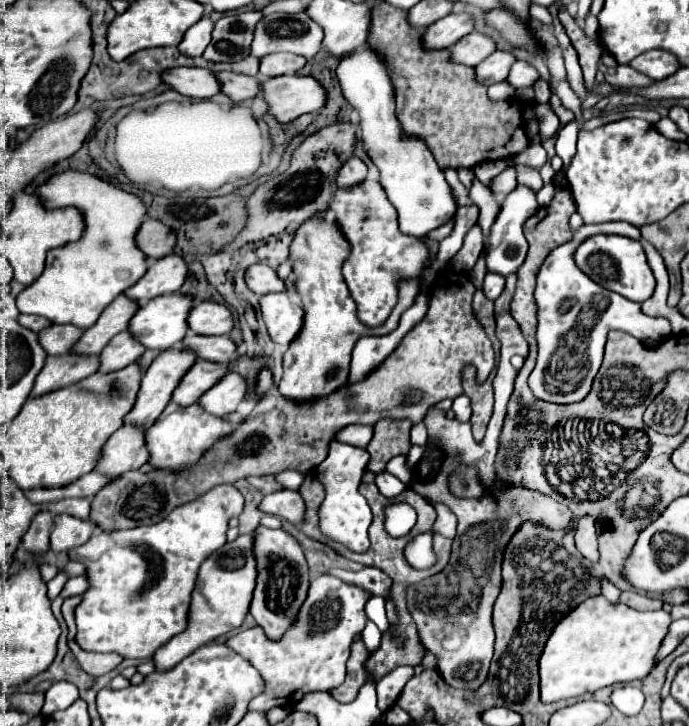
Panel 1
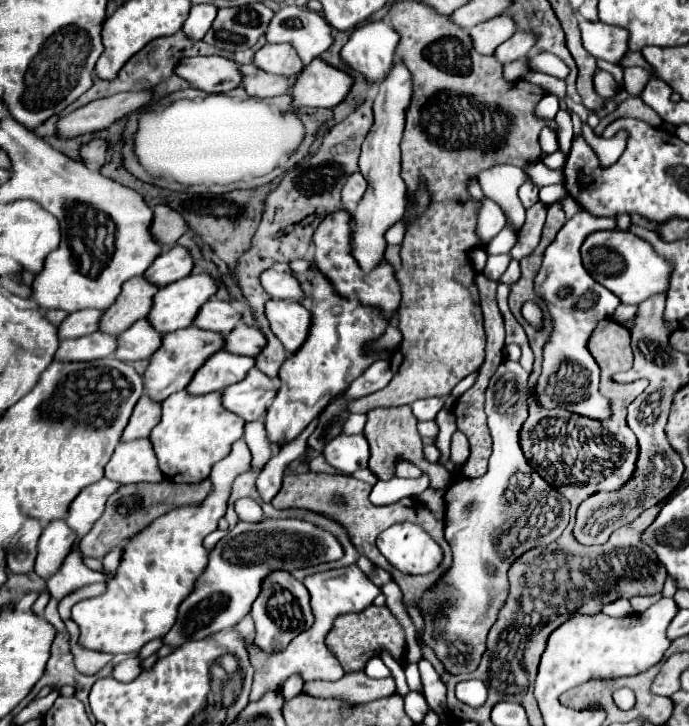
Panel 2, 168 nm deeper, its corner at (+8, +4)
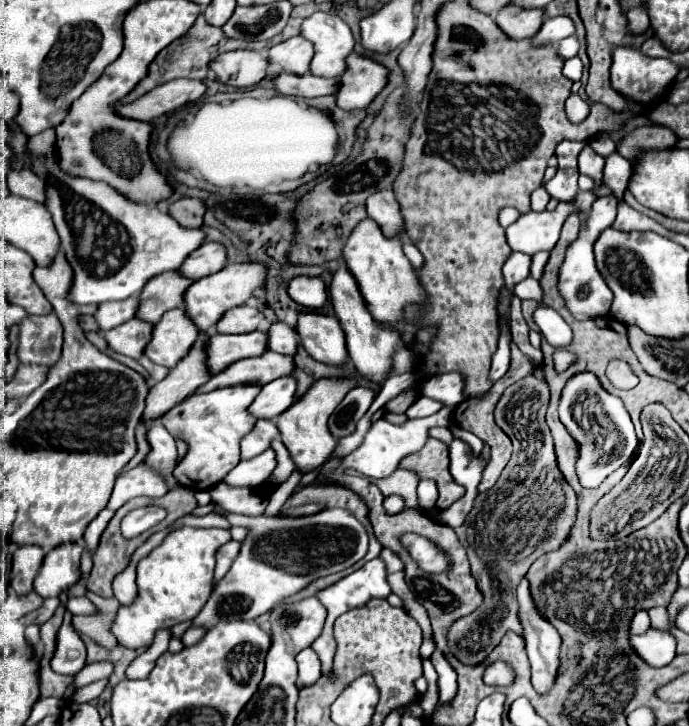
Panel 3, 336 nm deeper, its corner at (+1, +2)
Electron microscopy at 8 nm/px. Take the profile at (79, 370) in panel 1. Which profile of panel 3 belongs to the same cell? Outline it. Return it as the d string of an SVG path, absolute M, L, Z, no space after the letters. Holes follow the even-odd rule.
M132 317L132 321L126 321L124 325L106 331L104 337L114 351L140 359L144 355L148 339L152 339L152 329L154 329L152 323Z

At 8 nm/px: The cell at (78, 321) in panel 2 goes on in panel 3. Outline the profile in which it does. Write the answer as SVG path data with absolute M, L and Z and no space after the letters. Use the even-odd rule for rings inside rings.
M134 295L134 297L128 297L124 301L106 301L106 303L102 303L98 313L94 315L100 329L108 331L108 329L112 329L116 325L122 325L124 321L132 319L136 315L136 309L138 309L138 299L140 297Z

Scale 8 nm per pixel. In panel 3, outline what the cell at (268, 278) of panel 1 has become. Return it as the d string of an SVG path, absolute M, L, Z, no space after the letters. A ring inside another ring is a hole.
M294 277L290 281L288 295L306 309L322 309L328 301L322 277Z

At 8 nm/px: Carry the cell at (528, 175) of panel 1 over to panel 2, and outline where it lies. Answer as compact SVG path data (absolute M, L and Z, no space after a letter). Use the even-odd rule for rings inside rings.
M529 181L519 187L519 199L521 199L521 203L523 203L525 209L539 201L539 199L537 199L537 193L539 193L539 189L537 189L533 183L529 183Z

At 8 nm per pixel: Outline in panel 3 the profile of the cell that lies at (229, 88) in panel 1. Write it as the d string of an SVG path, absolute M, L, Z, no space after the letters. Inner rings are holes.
M278 73L274 79L274 89L278 89L282 95L292 95L292 97L334 95L338 93L338 79L322 79L312 73L306 75Z

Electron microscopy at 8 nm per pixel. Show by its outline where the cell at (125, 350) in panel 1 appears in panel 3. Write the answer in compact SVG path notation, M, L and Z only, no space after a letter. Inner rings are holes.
M182 307L172 309L168 313L164 313L164 317L160 319L160 323L156 323L154 331L152 331L152 339L146 347L146 356L152 359L158 365L166 365L166 367L176 367L176 363L188 355L188 349L194 345L198 337L198 329L192 323L192 319L186 315L186 311Z

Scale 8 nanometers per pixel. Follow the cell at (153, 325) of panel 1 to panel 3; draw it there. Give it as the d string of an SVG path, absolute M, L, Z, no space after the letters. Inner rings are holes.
M246 261L246 263L228 263L222 271L202 277L198 279L184 295L184 309L190 315L190 319L196 323L196 327L200 331L208 331L214 329L216 321L220 321L220 317L232 309L232 307L240 307L244 303L248 303L252 297L256 297L258 291L262 291L266 287L266 271L268 267L264 263L254 263L254 261Z

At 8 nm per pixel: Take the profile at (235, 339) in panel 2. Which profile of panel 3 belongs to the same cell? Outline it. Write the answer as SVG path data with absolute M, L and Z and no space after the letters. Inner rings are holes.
M278 321L268 329L268 349L284 355L296 355L298 351L298 333L294 327Z

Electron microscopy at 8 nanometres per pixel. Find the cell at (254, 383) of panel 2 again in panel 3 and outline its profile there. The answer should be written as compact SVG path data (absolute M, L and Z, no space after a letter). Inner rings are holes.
M294 377L274 379L262 387L260 395L250 405L248 411L256 419L276 419L290 405L294 405L294 395L296 395L296 379Z

